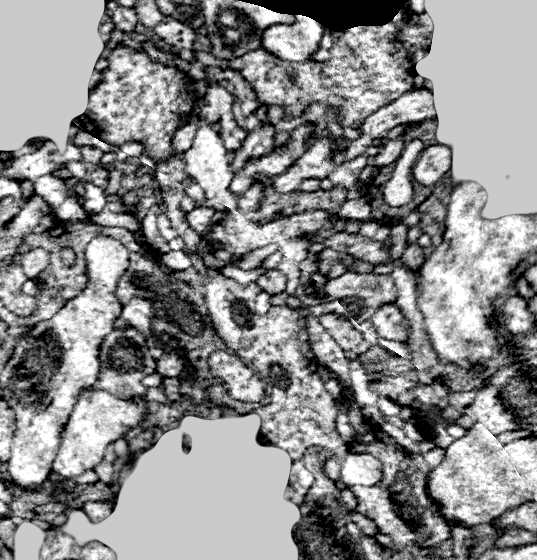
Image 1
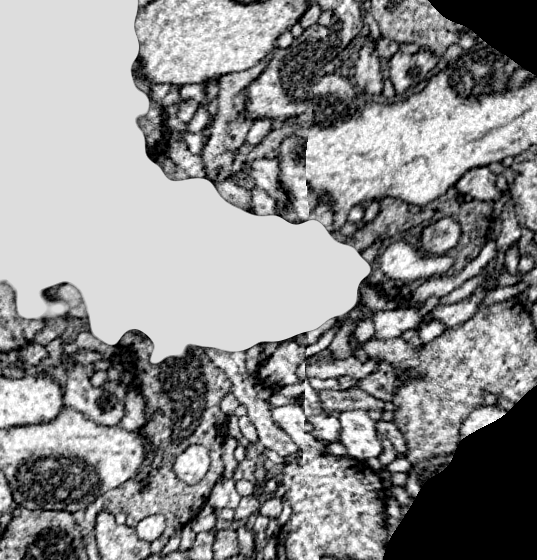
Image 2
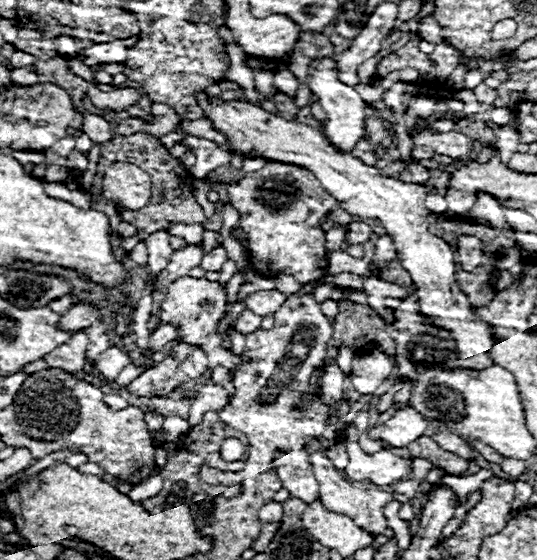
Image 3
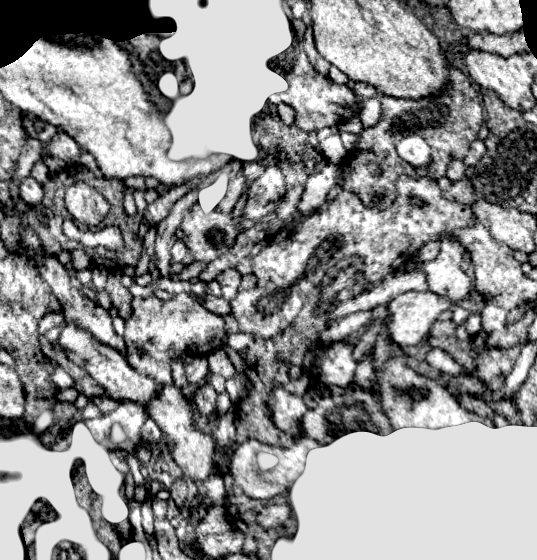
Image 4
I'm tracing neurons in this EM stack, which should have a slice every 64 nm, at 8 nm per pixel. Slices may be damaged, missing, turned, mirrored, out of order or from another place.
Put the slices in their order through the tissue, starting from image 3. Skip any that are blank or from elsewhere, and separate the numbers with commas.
3, 4, 1, 2

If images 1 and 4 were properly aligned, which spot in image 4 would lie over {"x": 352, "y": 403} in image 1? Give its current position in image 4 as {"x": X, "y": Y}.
{"x": 344, "y": 170}

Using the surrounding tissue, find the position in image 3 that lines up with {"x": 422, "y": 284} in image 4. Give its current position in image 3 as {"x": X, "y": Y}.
{"x": 369, "y": 445}

